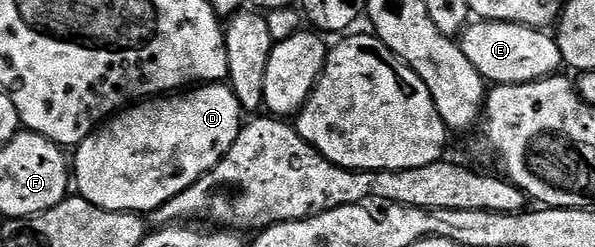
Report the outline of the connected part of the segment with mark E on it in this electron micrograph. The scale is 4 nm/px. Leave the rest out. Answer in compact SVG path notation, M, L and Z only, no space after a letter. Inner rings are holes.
M475 21L464 29L461 46L465 57L473 61L473 69L477 69L477 73L481 73L488 84L536 83L548 79L564 66L558 38L554 34L547 34L551 33L520 23Z

